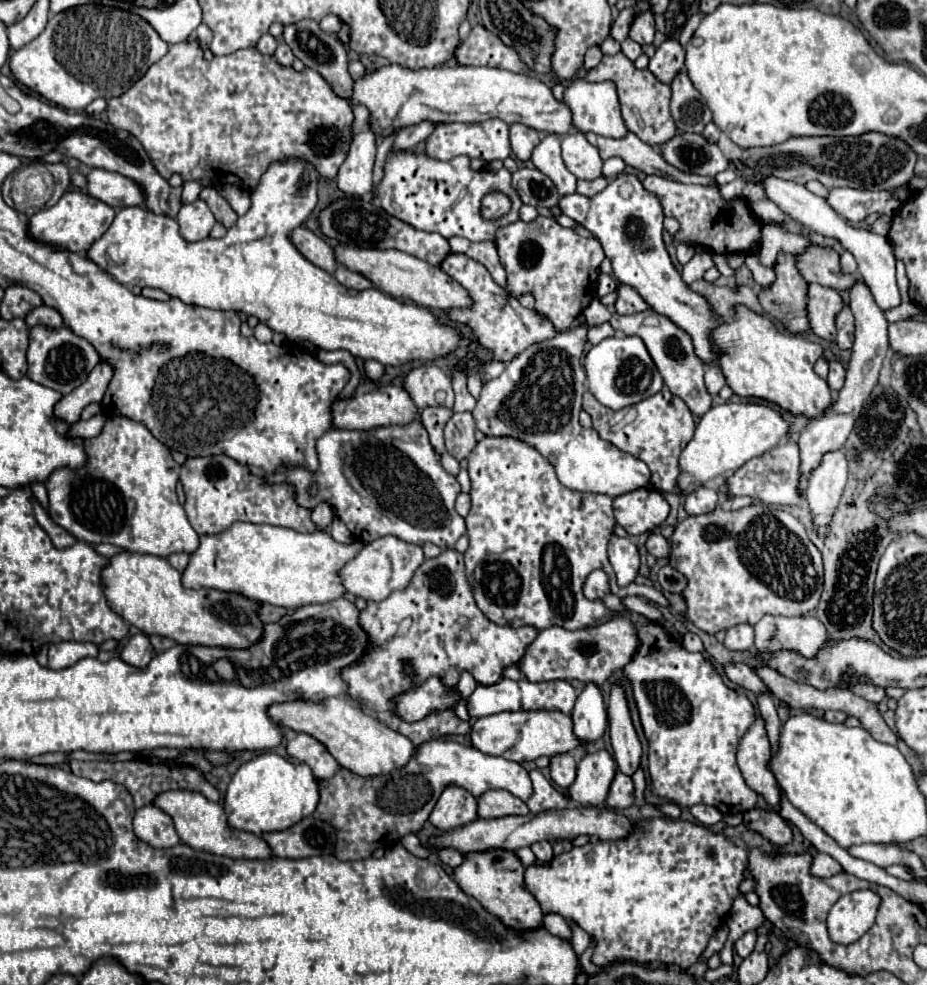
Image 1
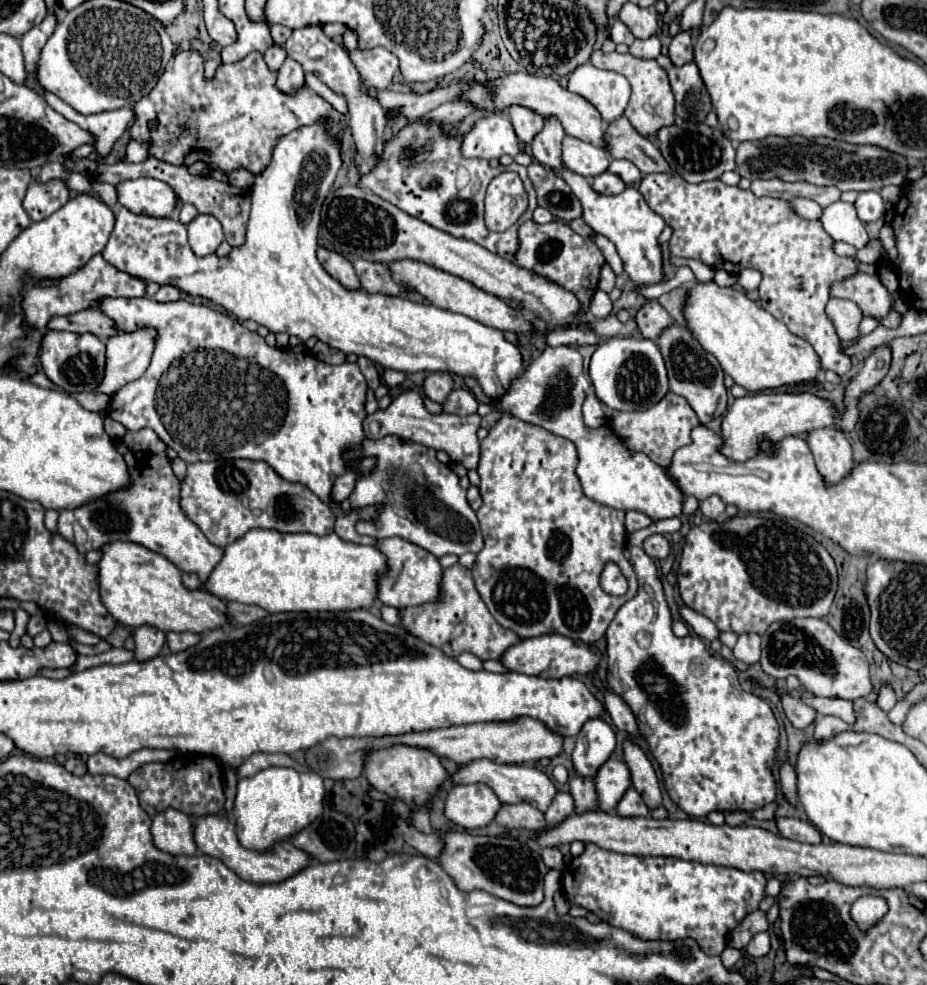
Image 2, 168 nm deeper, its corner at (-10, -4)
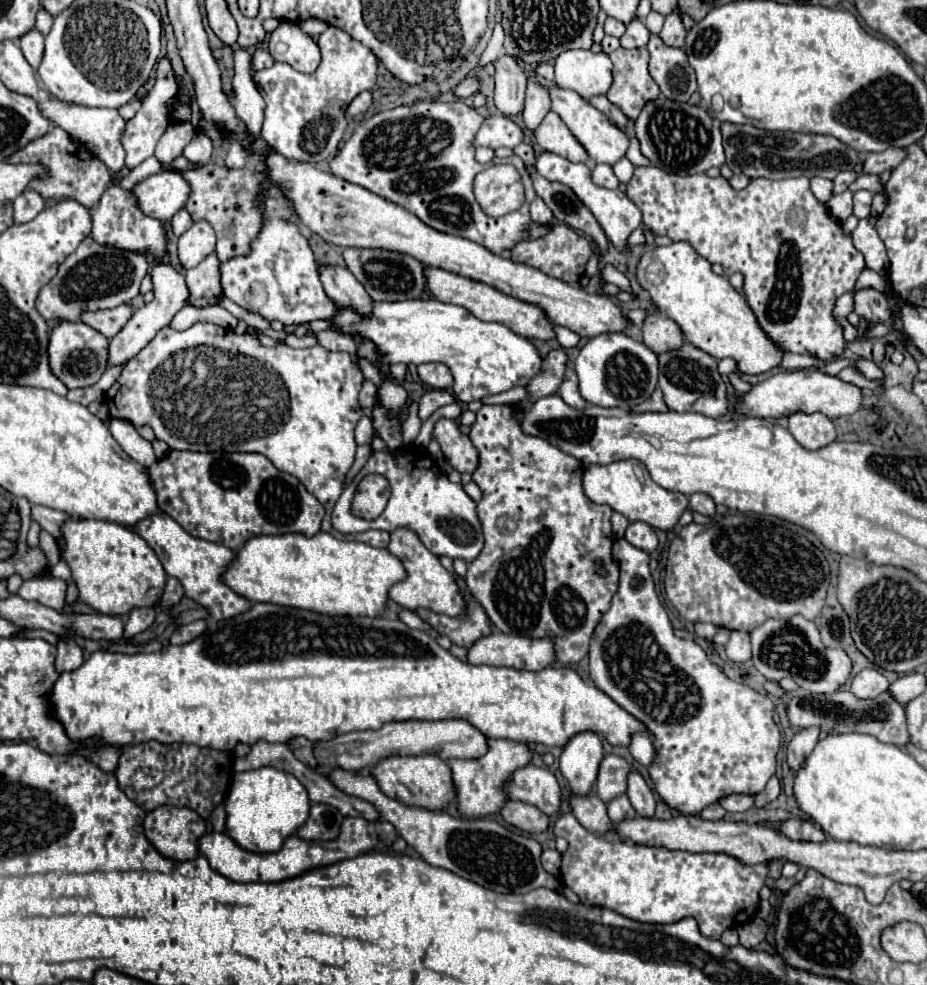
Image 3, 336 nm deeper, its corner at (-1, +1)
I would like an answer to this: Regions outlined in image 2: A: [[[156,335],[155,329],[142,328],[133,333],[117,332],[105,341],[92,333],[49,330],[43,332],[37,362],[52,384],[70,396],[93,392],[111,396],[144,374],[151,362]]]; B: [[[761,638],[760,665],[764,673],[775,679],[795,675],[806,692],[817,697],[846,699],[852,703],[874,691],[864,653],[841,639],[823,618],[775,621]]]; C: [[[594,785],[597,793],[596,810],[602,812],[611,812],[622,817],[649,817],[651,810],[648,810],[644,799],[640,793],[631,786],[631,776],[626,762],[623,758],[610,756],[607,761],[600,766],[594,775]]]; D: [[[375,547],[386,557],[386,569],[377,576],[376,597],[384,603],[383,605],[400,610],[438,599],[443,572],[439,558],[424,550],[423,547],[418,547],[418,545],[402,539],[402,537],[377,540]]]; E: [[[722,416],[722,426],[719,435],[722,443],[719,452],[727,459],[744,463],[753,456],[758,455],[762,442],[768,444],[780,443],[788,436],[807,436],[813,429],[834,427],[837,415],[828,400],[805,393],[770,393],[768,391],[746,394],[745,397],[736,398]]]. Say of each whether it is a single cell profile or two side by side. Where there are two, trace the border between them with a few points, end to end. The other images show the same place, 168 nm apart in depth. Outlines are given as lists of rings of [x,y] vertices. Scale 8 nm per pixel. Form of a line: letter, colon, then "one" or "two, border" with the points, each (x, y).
A: two, border (106, 341), (104, 343), (106, 347), (104, 353), (104, 372), (94, 389), (95, 391)
B: one
C: two, border (631, 786), (617, 802), (614, 808), (615, 812)
D: one
E: one

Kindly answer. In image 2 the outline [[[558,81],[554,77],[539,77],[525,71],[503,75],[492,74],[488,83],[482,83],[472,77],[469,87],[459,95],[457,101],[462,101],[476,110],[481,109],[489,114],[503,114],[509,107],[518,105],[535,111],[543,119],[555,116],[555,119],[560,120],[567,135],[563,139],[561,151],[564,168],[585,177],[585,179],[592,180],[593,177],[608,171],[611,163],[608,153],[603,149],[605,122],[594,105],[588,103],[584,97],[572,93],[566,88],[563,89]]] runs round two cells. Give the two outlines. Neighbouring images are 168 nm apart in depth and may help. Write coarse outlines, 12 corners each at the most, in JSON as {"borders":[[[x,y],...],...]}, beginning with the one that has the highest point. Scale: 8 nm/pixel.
{"borders":[[[531,73],[472,77],[459,95],[489,114],[518,105],[555,116],[567,136],[604,148],[605,122],[558,79]],[[563,139],[564,168],[589,180],[608,171],[602,147]]]}

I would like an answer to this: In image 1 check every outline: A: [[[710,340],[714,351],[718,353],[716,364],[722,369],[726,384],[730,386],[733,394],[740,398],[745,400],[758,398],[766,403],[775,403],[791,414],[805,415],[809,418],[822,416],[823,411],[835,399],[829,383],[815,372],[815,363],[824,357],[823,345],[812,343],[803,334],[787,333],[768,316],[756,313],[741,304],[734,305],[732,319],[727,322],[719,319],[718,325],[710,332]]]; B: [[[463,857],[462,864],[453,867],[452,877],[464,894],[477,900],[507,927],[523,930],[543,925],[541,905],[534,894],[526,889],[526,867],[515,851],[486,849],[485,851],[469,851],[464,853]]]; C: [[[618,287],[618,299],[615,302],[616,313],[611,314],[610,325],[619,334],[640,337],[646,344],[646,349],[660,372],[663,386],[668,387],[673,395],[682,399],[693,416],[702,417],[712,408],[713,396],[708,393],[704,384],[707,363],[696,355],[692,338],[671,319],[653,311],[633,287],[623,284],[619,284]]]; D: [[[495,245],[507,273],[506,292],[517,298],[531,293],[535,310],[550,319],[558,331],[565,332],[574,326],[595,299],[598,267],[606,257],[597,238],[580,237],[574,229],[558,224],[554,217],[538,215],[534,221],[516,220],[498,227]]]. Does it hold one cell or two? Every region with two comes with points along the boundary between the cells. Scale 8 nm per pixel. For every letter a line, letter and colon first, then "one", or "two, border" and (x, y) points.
A: one
B: one
C: two, border (650, 308), (633, 314), (620, 314), (616, 312)
D: one

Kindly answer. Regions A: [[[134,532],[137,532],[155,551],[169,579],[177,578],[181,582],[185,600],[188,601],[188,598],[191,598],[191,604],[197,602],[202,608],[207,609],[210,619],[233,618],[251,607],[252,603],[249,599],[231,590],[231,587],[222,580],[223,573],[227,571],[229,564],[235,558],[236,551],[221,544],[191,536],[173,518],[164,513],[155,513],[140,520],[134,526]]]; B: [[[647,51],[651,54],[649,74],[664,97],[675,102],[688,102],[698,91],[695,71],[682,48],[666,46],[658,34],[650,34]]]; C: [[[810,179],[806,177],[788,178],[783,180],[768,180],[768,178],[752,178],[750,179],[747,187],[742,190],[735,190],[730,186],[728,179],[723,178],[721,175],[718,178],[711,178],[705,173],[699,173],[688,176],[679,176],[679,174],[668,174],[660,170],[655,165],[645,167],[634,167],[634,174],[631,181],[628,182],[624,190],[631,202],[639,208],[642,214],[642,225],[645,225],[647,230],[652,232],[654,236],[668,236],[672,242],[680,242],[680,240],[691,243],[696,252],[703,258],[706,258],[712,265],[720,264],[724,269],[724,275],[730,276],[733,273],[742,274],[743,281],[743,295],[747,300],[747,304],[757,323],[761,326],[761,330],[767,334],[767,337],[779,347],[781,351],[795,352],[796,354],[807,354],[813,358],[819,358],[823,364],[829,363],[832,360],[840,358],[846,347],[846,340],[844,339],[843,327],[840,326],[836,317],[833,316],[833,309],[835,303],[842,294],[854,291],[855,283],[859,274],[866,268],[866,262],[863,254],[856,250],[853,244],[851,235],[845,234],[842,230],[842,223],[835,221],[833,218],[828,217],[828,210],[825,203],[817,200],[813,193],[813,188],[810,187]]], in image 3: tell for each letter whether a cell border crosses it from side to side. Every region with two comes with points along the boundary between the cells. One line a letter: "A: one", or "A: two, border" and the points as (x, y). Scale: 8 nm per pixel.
A: one
B: one
C: one

